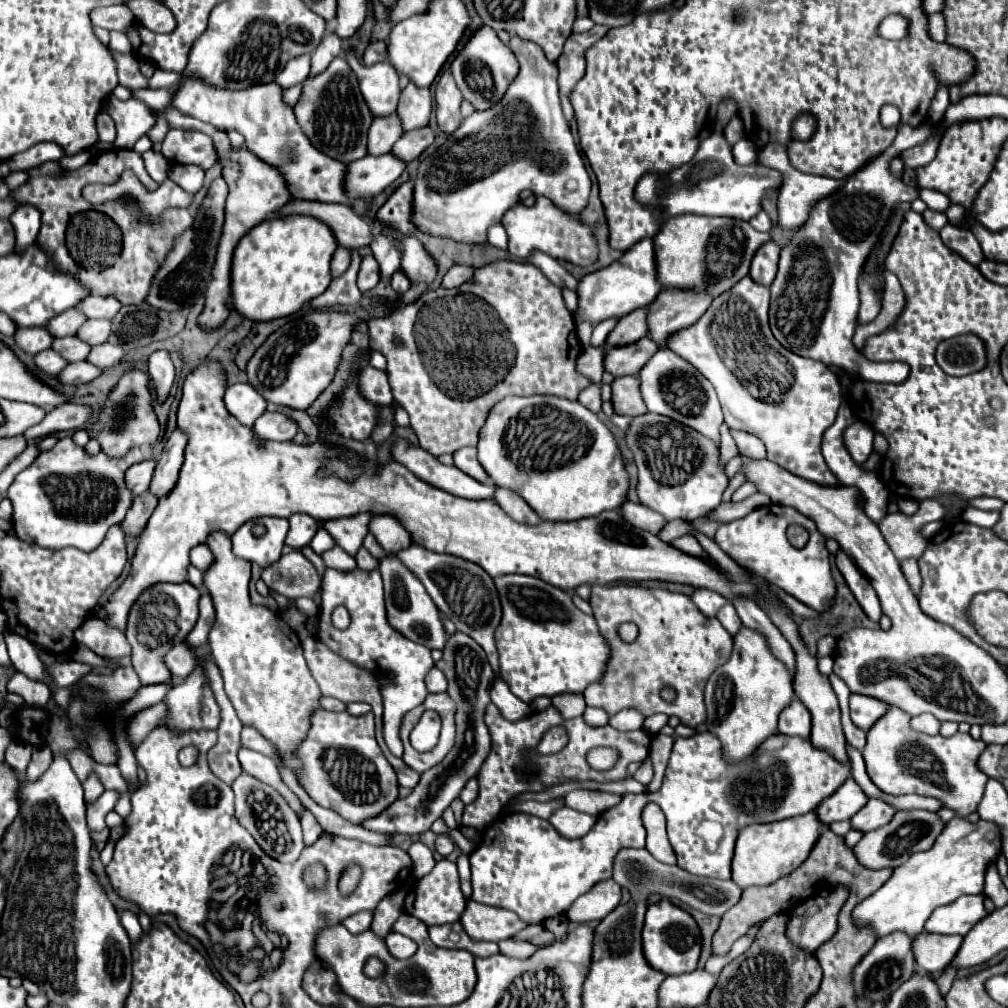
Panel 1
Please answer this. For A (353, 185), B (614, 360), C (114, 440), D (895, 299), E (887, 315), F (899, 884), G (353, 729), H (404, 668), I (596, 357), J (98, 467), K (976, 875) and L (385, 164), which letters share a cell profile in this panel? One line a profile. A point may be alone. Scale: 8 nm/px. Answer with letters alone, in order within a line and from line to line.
A L
B
C
D E
F K
G
H
I
J

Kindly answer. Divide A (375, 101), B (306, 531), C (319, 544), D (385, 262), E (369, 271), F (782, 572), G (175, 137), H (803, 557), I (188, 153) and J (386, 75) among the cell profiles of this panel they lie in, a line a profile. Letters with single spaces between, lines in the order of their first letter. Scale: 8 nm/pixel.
A J
B
C
D
E
F H
G I

